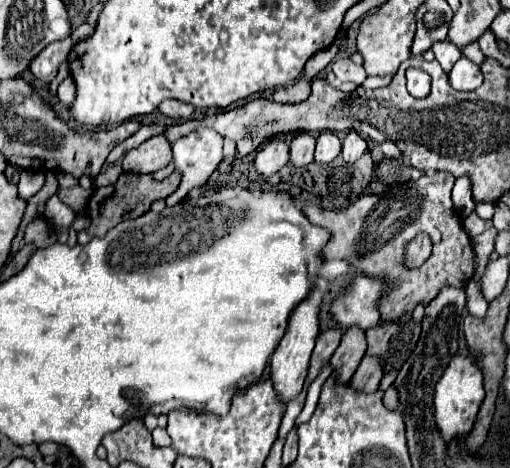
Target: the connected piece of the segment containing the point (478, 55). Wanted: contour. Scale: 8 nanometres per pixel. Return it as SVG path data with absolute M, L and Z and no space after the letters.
M473 42L473 44L465 46L461 52L463 52L463 56L465 56L465 58L473 60L475 64L481 64L481 62L485 60L485 56L483 56L483 52L481 52L481 48L479 48L479 44L477 44L477 42Z

